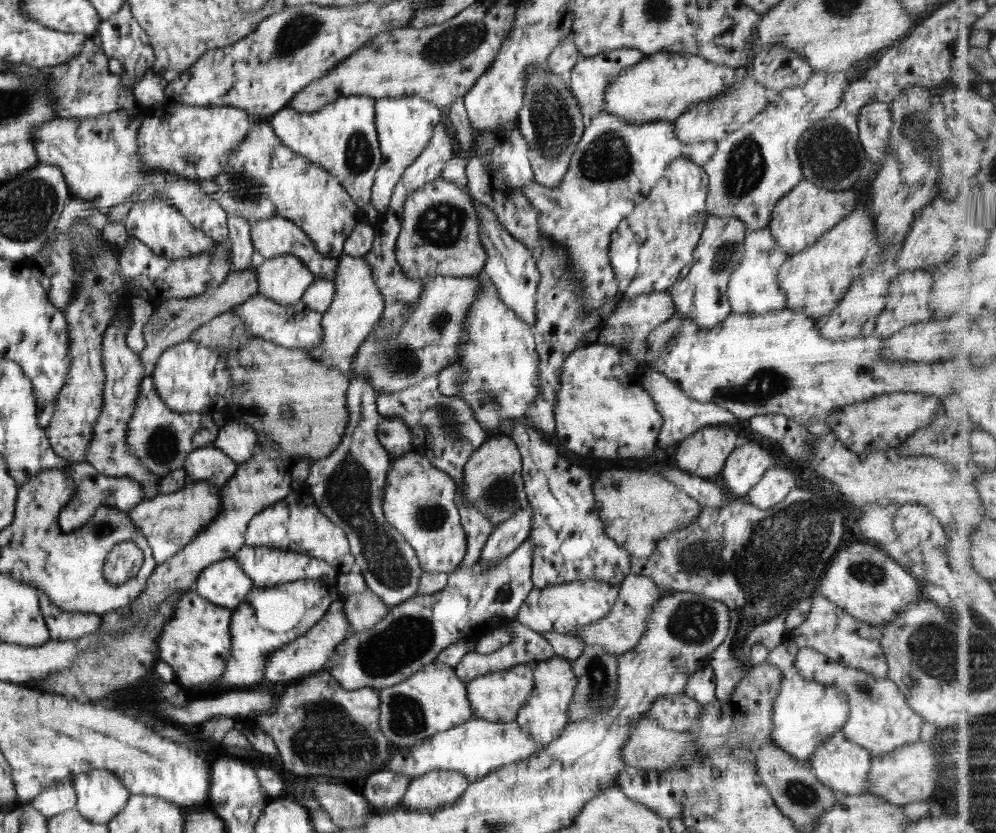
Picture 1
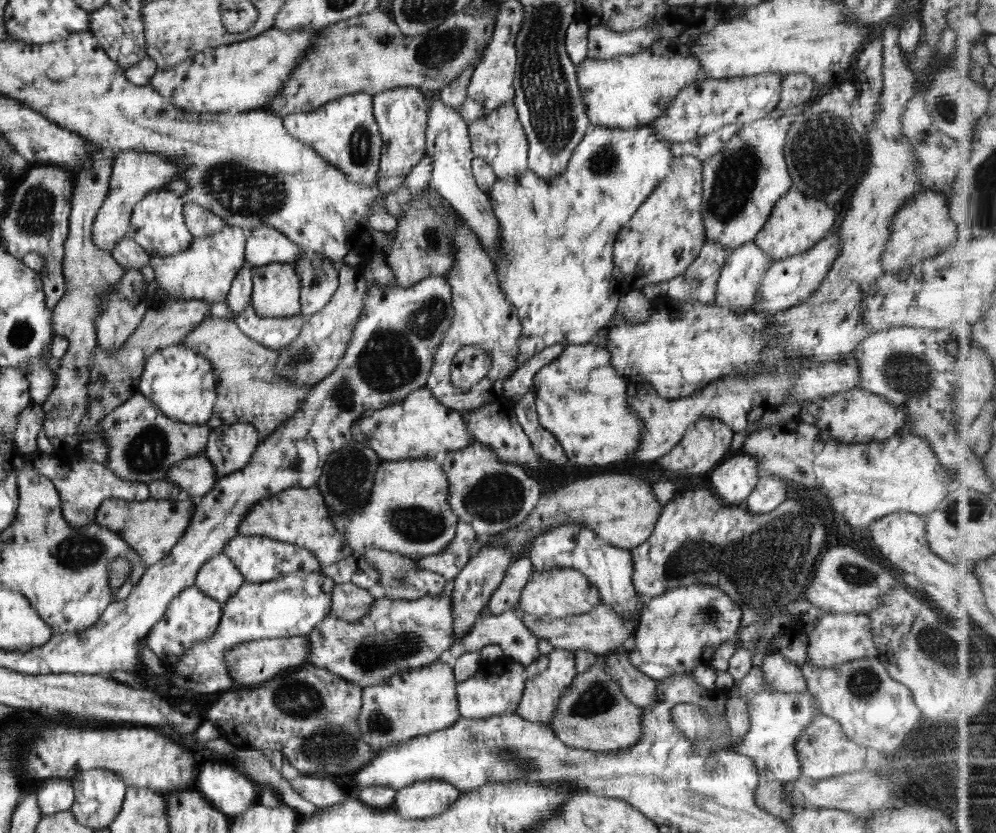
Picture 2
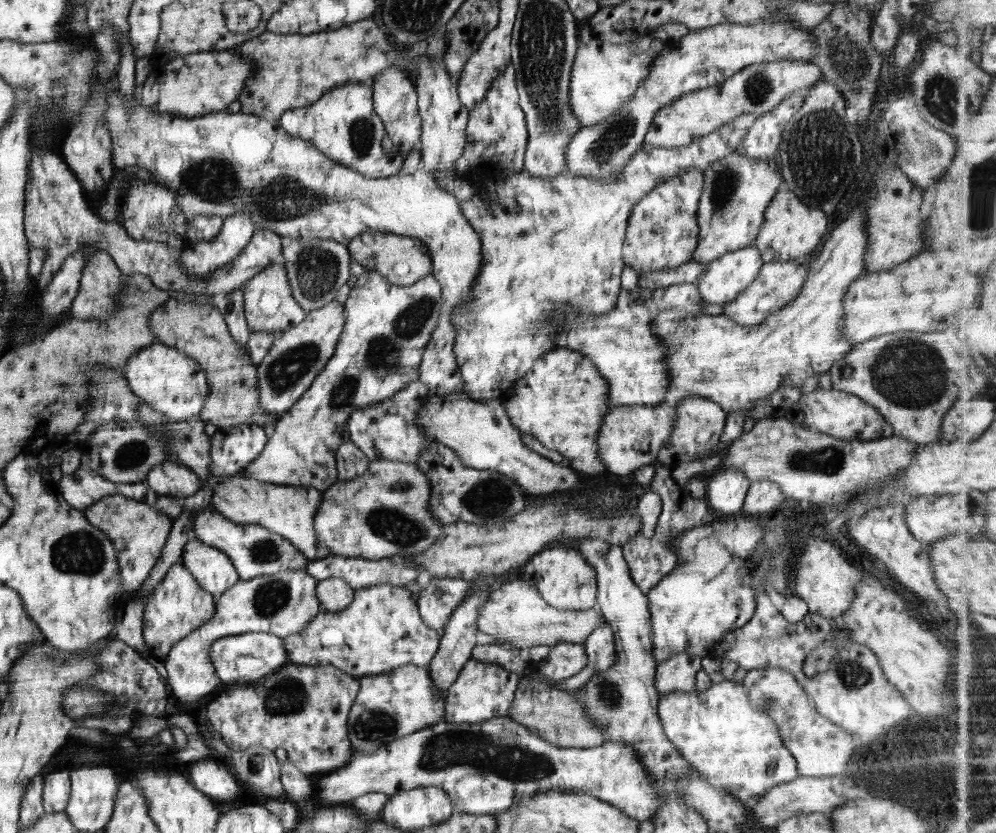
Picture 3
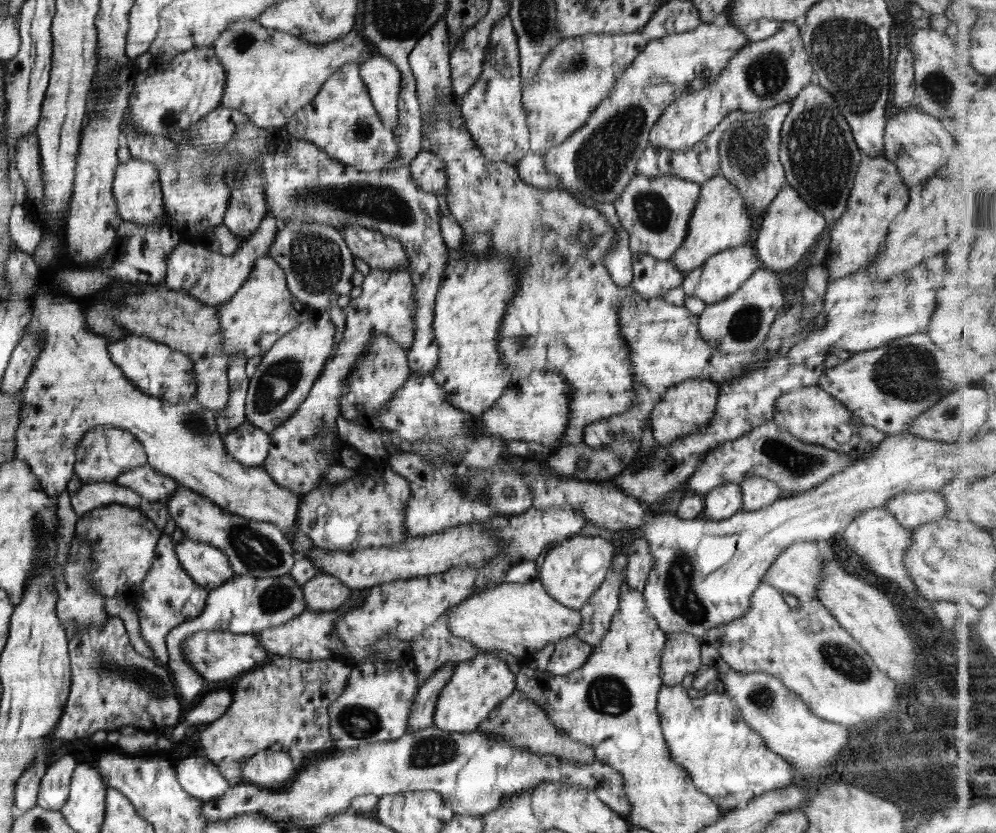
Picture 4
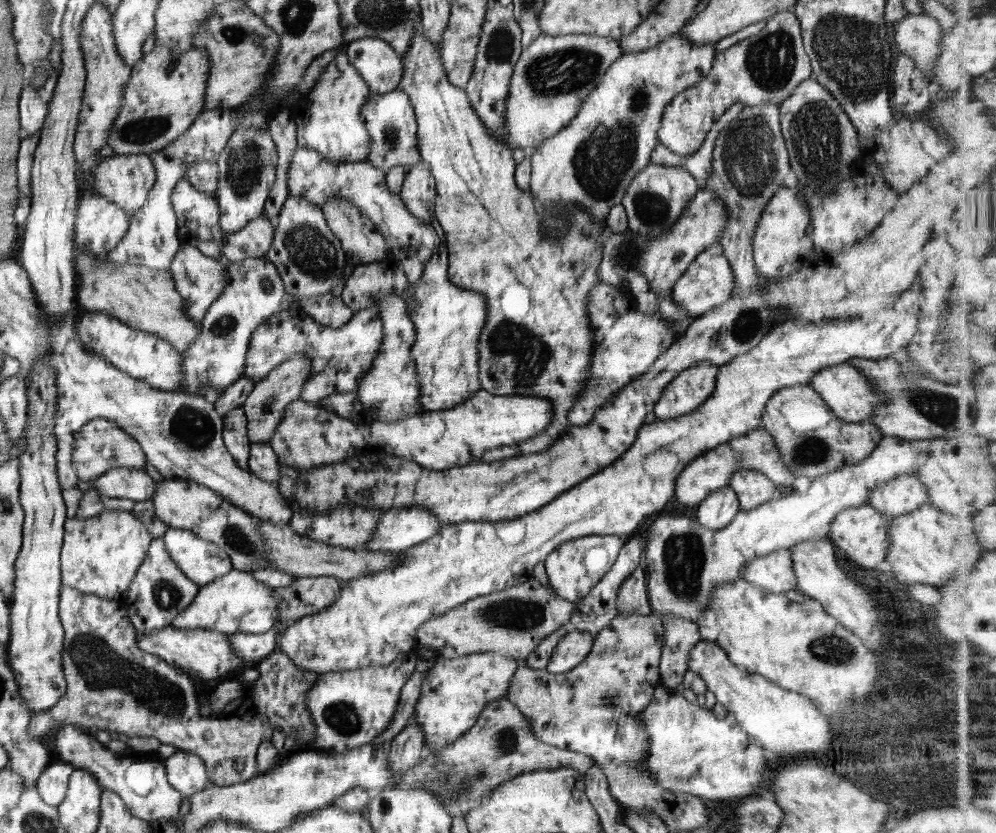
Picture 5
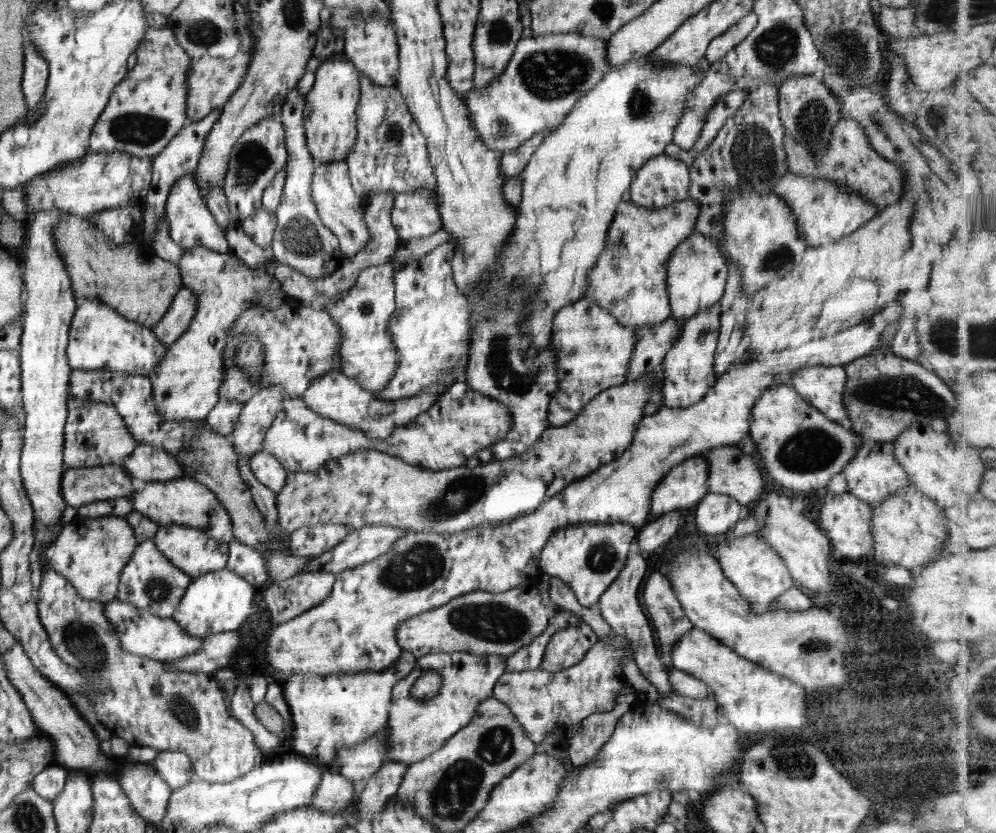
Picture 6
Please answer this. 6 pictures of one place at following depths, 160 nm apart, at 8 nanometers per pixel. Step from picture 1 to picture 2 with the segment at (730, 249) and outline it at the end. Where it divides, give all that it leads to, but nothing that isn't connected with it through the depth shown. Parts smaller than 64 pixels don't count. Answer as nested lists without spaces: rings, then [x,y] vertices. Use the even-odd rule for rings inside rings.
[[[706,240],[683,274],[666,282],[643,285],[641,294],[650,301],[657,296],[667,296],[677,301],[696,300],[714,306],[715,284],[729,252],[721,244]]]

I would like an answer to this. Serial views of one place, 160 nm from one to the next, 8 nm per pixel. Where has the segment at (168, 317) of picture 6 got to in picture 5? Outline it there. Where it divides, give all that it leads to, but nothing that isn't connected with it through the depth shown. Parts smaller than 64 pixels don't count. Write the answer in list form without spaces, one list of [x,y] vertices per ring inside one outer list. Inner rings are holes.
[[[181,245],[173,255],[168,270],[175,281],[175,291],[184,302],[185,316],[189,318],[191,324],[199,325],[205,312],[212,307],[212,303],[219,298],[219,294],[223,291],[223,281],[227,279],[227,276],[223,276],[225,266],[221,264],[220,259],[204,256],[193,246]]]

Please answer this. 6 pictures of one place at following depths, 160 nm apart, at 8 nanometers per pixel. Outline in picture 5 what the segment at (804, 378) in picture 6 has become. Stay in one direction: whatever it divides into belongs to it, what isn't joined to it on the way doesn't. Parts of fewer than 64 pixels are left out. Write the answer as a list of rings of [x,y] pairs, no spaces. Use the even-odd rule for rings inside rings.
[[[846,362],[822,368],[811,377],[809,386],[817,392],[829,410],[846,423],[871,422],[872,412],[876,411],[876,405],[882,400],[882,396],[867,388],[867,380],[864,379],[862,372]]]

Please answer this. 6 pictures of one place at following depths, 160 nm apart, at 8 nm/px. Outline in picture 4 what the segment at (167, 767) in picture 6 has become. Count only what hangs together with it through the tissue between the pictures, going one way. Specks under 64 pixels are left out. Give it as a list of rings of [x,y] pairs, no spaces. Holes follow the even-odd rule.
[[[203,756],[177,759],[172,765],[180,788],[195,800],[209,801],[230,788],[219,770]]]

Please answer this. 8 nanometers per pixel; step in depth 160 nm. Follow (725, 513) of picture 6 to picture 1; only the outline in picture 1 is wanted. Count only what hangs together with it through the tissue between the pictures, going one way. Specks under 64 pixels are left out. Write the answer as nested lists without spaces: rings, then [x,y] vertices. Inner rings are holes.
[[[755,440],[747,441],[727,455],[722,471],[723,486],[729,494],[744,499],[746,492],[773,464],[771,454]]]

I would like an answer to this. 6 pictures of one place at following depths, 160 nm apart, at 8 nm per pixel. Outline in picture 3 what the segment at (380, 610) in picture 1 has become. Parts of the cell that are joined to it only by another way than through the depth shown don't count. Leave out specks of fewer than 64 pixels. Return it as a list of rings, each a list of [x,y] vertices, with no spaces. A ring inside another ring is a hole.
[[[343,579],[317,580],[315,594],[323,611],[341,612],[352,600],[354,589]]]

